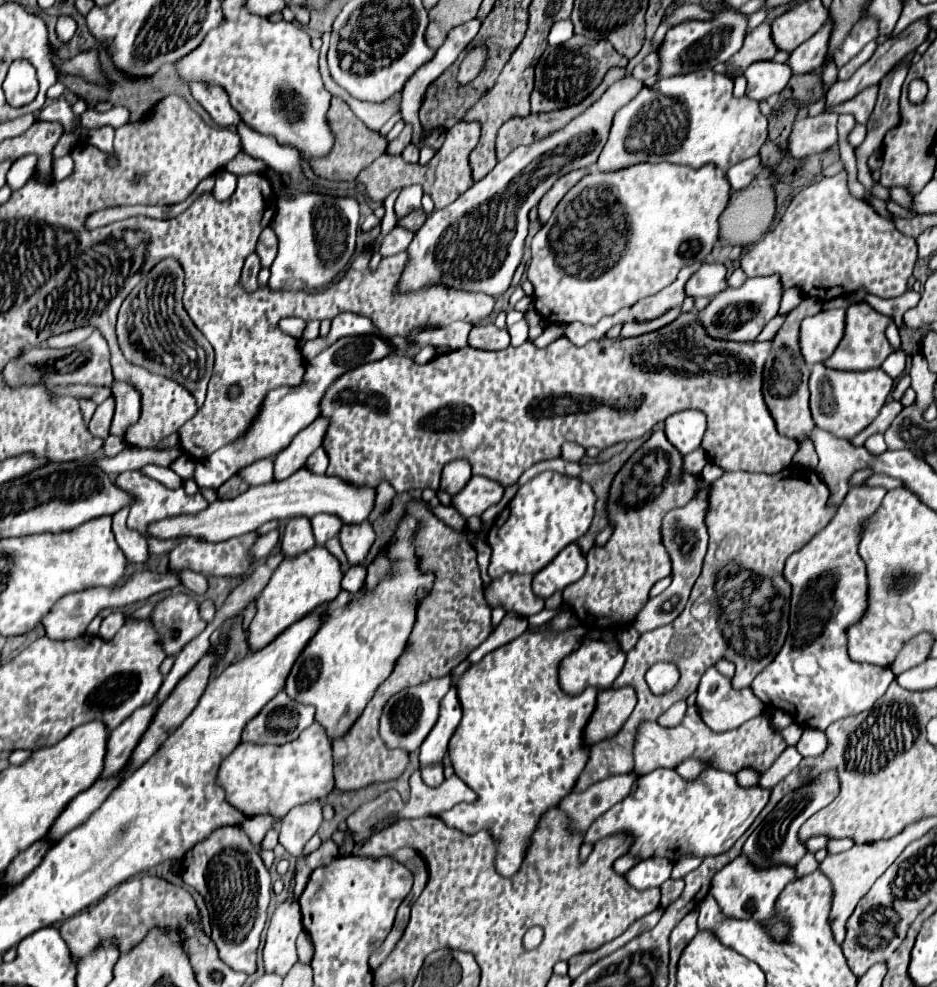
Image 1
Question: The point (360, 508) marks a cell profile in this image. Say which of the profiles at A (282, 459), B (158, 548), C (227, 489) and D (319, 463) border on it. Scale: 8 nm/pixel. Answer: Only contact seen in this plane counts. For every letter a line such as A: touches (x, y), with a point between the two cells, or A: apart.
A: touches (289, 475)
B: touches (164, 539)
C: touches (234, 497)
D: touches (313, 471)

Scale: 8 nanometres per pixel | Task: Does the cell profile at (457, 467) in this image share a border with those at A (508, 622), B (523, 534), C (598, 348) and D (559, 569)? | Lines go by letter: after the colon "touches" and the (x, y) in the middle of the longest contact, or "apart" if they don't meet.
A: apart
B: apart
C: touches (451, 461)
D: apart

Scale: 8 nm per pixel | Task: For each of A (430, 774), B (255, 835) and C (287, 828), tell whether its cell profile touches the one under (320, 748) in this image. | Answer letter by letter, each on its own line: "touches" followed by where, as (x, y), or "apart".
A: apart
B: touches (264, 813)
C: touches (301, 804)

